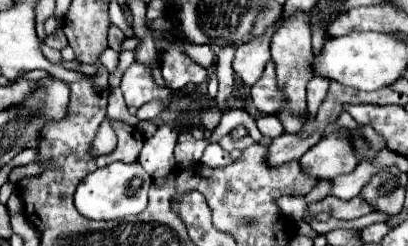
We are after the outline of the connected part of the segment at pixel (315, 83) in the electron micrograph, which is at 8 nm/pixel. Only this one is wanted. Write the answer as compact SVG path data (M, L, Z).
M314 75L314 77L310 79L310 83L307 85L307 109L310 111L310 119L308 119L308 121L314 119L316 109L318 109L320 103L324 101L326 91L328 91L328 85L330 85L330 83L328 83L326 79L320 79L318 75Z

